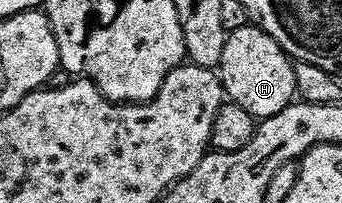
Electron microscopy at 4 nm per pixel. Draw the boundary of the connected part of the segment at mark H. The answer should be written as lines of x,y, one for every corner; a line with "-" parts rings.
253,25
227,34
220,78
225,98
248,109
255,121
276,117
296,99
296,73
290,56
271,35

